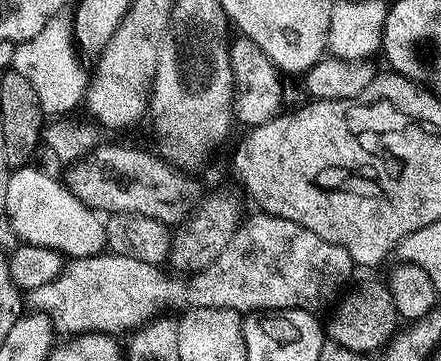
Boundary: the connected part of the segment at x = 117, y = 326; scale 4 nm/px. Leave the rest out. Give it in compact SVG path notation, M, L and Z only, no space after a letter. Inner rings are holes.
M260 211L254 215L248 215L240 223L225 250L217 254L213 263L199 272L190 273L186 278L179 278L183 280L175 280L171 284L170 271L162 272L164 269L160 265L141 262L137 258L114 254L76 256L64 263L61 272L51 282L45 282L45 286L37 286L37 290L26 293L26 307L44 312L56 333L68 332L66 335L74 338L85 332L134 333L143 325L170 313L167 311L171 308L171 300L179 310L236 308L240 314L248 314L262 313L264 310L303 309L315 314L319 312L318 308L326 306L327 300L334 301L348 287L347 279L351 271L356 271L357 265L344 248L333 242L325 242L325 238L317 238L313 230L305 230L305 226L289 222L289 218L277 218Z

